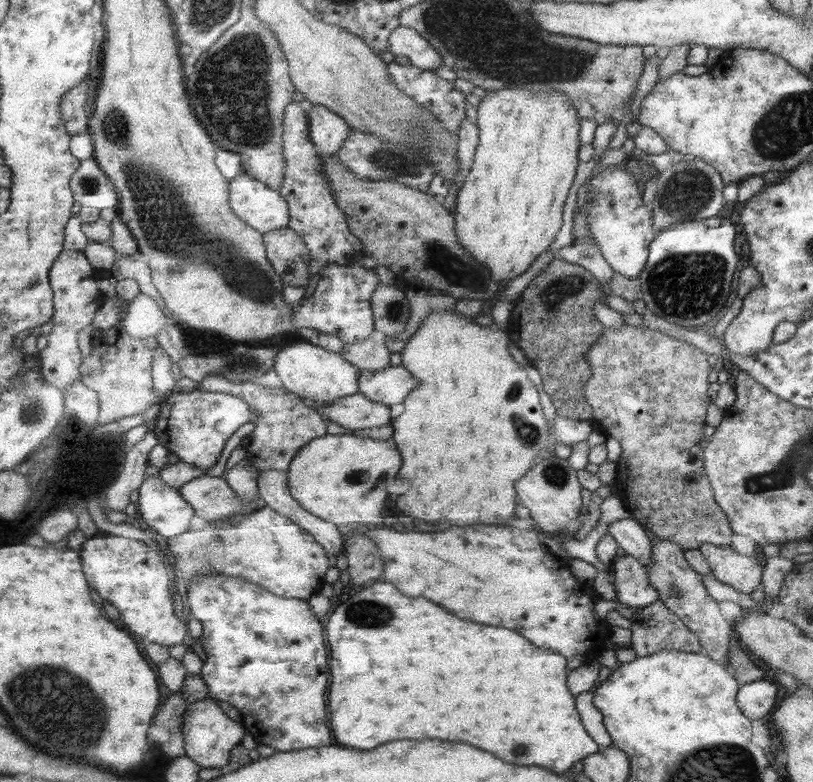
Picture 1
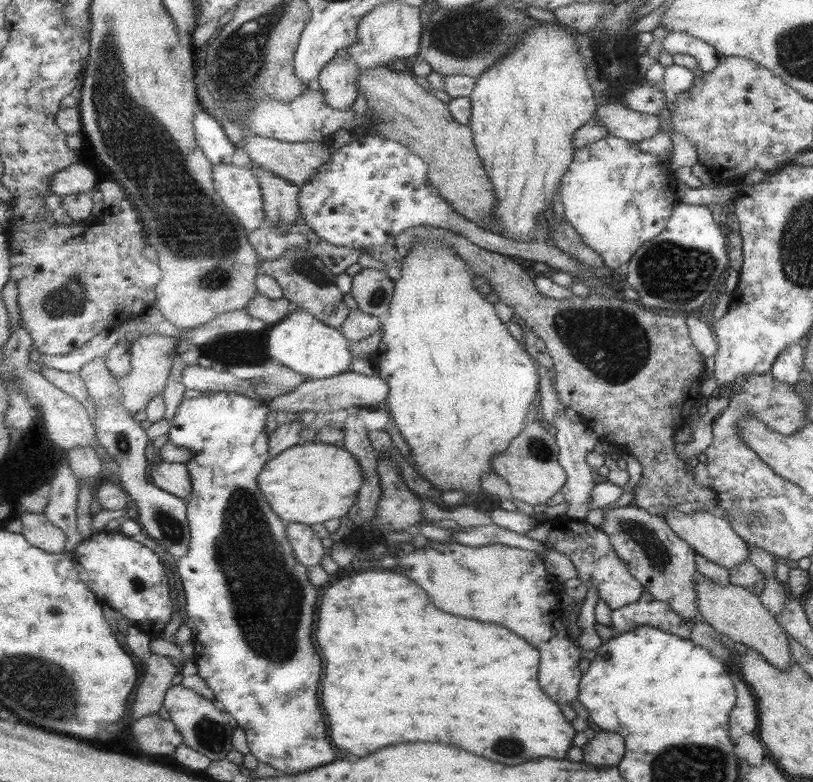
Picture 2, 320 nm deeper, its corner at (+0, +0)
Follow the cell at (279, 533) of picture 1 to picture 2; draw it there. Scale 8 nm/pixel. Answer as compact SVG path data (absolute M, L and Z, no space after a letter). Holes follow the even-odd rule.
M288 523L287 534L294 546L298 560L307 566L321 564L326 548L321 538L313 533L313 528L308 524Z

